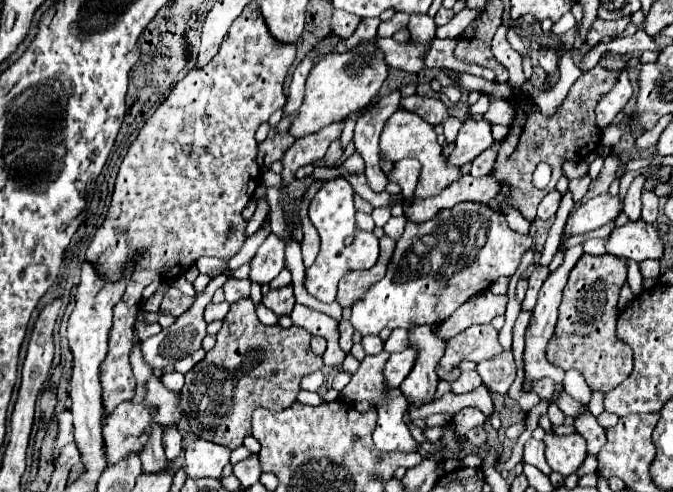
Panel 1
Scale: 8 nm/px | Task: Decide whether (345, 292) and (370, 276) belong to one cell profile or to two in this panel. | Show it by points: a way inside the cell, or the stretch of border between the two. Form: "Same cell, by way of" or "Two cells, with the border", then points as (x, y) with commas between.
Same cell, by way of (358, 285)

